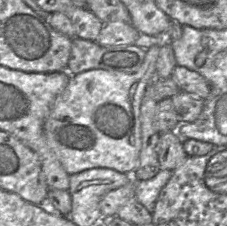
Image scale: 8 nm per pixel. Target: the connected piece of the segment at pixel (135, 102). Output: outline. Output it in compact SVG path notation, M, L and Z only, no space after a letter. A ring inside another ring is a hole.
M154 45L146 49L144 62L135 73L92 69L71 75L68 85L55 99L44 124L48 144L69 175L91 168L110 168L120 173L133 174L138 168L142 145L141 104L147 86L156 78L156 61L160 48Z

